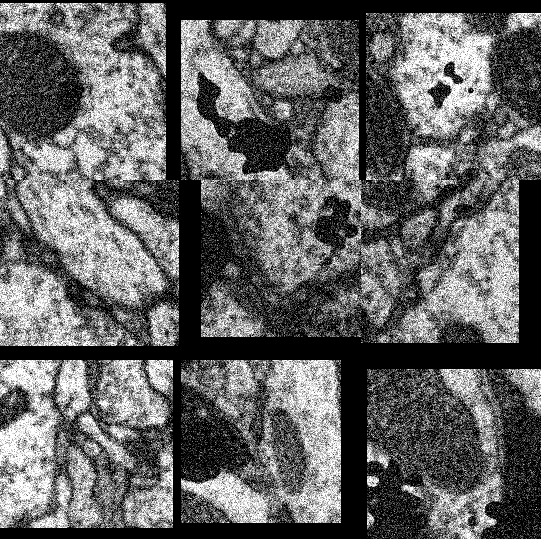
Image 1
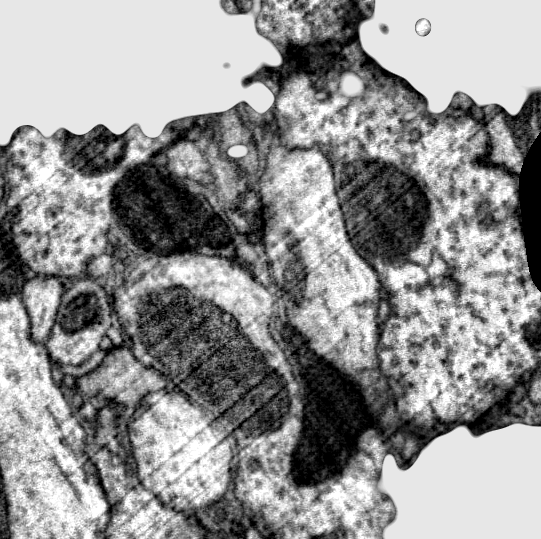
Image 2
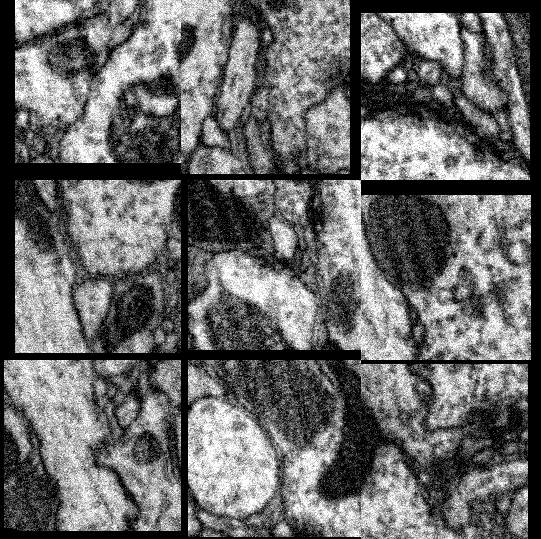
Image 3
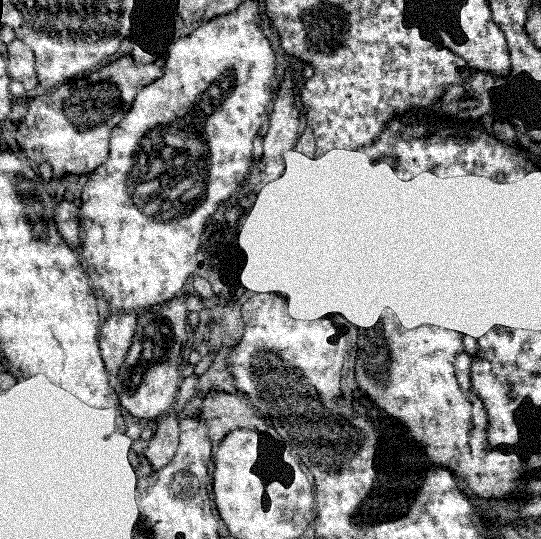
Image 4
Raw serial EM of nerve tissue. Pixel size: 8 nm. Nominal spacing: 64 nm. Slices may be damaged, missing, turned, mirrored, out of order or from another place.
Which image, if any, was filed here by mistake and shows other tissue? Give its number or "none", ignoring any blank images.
none

